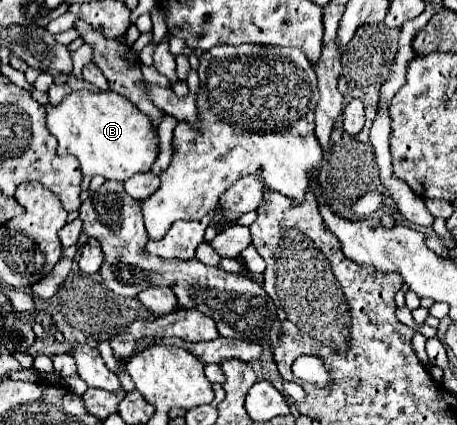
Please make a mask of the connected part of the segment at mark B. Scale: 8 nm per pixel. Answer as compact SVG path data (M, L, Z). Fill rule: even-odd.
M74 90L60 106L48 104L46 110L48 130L58 140L58 154L76 156L84 176L100 174L108 180L124 182L134 174L150 172L150 166L160 154L158 130L150 118L118 92Z

